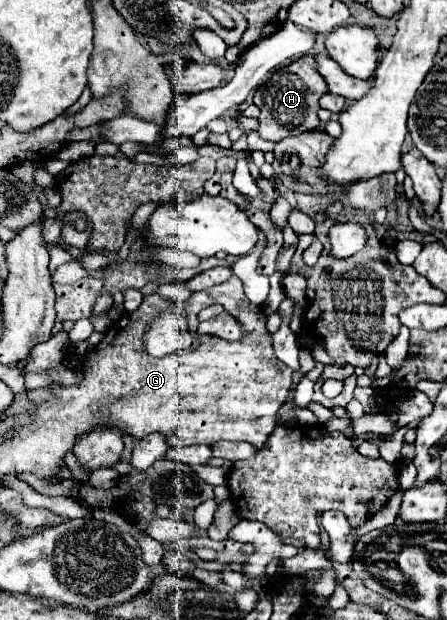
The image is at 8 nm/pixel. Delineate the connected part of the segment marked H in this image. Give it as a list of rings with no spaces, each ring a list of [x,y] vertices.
[[[307,54],[285,68],[275,70],[269,80],[255,90],[253,102],[261,108],[259,134],[265,140],[281,140],[319,126],[319,98],[327,92],[327,82],[319,76],[315,56]]]

